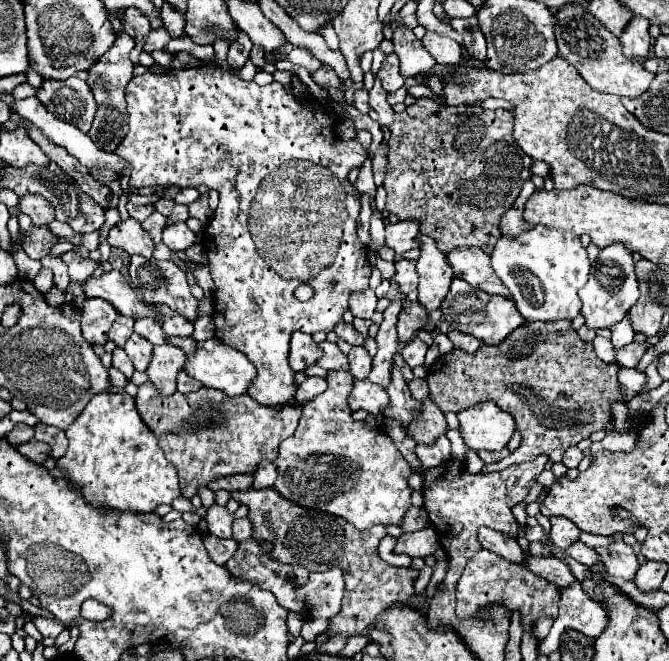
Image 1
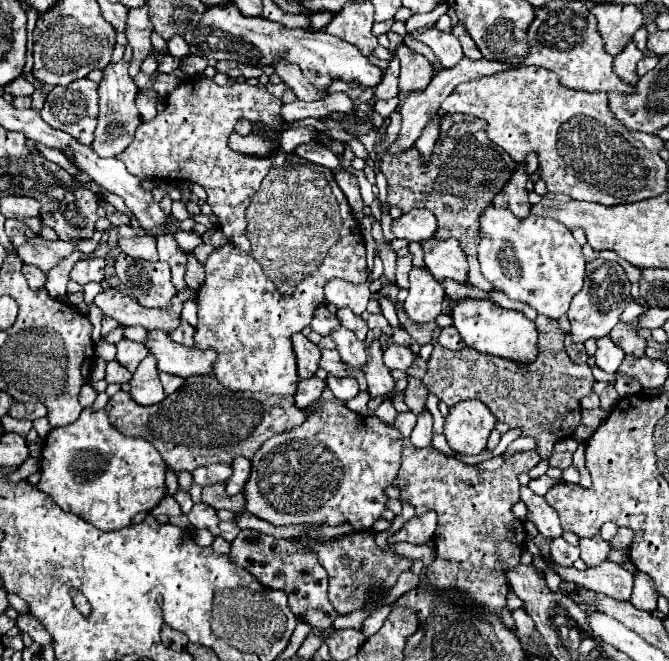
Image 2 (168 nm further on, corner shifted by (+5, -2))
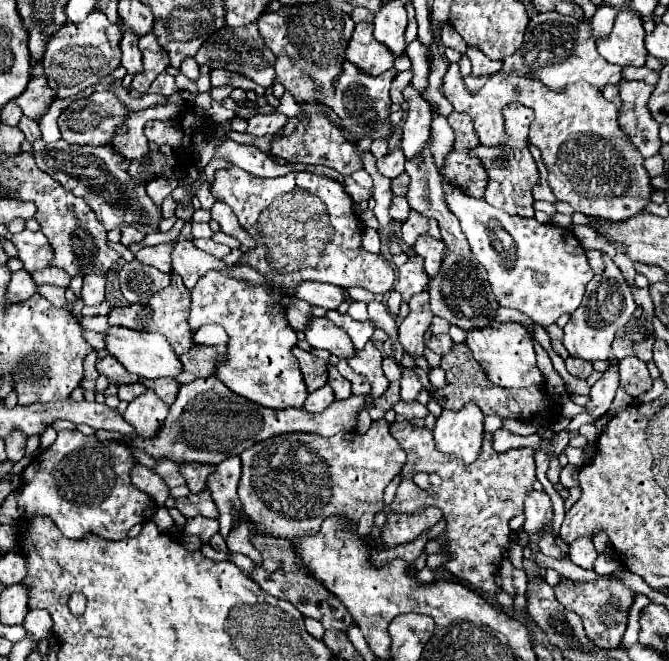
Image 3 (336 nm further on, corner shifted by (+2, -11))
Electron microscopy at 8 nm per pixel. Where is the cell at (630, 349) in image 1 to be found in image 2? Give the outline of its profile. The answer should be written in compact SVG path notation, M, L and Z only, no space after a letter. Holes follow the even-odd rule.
M618 323L610 331L610 337L626 355L644 355L644 351L646 351L646 339L638 335L636 325Z

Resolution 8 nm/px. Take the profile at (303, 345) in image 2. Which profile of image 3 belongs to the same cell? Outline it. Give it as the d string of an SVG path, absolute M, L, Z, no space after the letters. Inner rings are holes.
M297 346L293 348L293 354L299 360L299 368L303 372L309 392L315 392L317 388L327 384L327 362L325 360L321 360L321 358L313 356L311 352L305 352Z

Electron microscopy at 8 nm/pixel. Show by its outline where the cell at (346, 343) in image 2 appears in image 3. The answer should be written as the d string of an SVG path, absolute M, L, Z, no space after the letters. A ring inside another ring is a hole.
M315 318L309 328L305 330L305 340L313 348L329 350L337 358L349 358L355 356L355 346L349 340L347 332L343 332L339 326L335 326L329 318Z

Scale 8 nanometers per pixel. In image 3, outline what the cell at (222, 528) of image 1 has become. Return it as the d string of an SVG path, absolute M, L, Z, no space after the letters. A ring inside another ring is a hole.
M195 516L191 520L187 520L185 524L185 534L195 534L201 538L203 544L207 544L211 540L213 534L219 532L219 522L211 520L211 518L203 518L203 516Z

